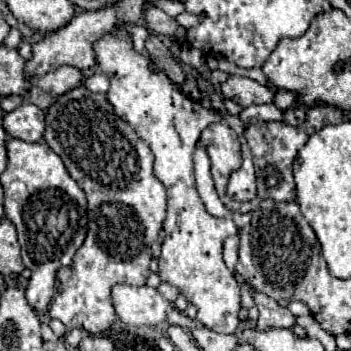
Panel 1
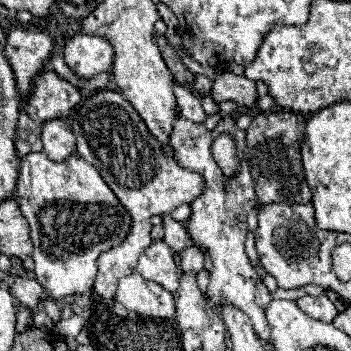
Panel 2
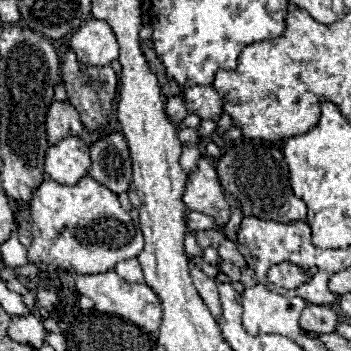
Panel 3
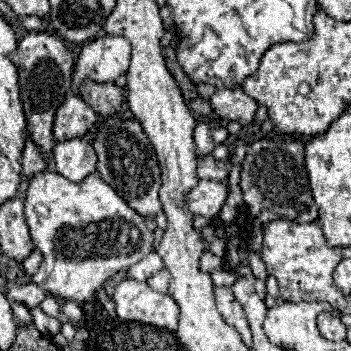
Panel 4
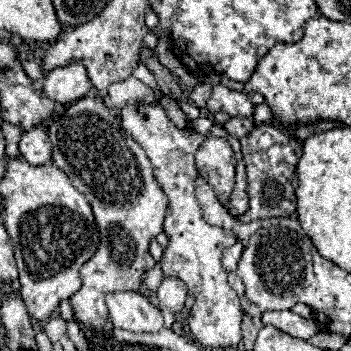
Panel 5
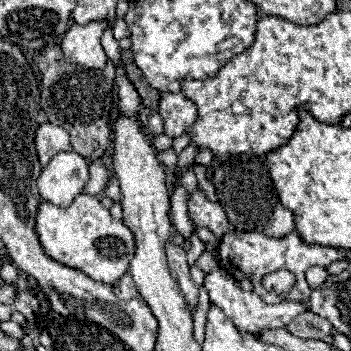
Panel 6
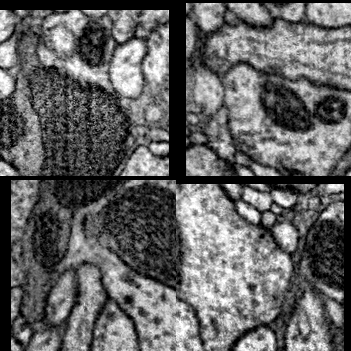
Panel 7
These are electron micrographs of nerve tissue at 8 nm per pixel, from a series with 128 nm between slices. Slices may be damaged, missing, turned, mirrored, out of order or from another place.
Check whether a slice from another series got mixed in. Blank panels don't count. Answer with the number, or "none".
7

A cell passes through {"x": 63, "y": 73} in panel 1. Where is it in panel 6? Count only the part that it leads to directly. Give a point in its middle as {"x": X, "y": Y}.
{"x": 83, "y": 45}

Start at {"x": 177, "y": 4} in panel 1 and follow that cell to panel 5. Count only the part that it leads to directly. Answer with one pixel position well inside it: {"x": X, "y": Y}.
{"x": 109, "y": 47}

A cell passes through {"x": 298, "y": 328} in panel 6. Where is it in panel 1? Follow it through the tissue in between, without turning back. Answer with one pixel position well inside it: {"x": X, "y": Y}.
{"x": 271, "y": 314}

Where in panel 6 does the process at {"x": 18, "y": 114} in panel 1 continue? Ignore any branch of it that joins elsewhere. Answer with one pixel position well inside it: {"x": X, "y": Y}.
{"x": 64, "y": 180}

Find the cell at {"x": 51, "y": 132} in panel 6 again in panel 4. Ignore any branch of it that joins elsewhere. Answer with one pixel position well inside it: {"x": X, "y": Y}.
{"x": 76, "y": 118}

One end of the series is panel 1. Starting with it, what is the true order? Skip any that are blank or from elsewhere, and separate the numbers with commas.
1, 5, 2, 4, 3, 6

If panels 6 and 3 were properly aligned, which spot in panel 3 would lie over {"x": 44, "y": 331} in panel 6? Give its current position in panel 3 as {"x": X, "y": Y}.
{"x": 56, "y": 319}

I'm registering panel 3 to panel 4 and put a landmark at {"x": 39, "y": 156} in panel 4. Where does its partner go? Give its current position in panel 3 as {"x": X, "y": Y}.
{"x": 20, "y": 149}

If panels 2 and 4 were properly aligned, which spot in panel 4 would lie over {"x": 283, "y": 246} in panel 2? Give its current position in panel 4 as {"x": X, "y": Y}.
{"x": 288, "y": 260}

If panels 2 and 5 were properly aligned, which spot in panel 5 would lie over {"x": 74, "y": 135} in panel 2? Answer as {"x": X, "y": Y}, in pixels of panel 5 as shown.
{"x": 60, "y": 152}

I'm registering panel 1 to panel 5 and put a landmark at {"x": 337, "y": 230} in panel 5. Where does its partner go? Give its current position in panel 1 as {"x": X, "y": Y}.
{"x": 338, "y": 221}

